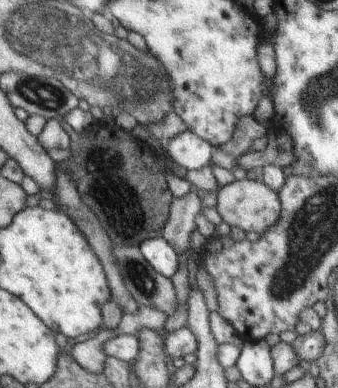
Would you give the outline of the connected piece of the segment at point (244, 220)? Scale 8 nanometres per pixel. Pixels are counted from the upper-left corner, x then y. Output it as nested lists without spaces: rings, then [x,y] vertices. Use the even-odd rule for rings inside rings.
[[[241,179],[223,185],[217,191],[216,210],[222,221],[232,227],[237,227],[253,233],[265,233],[276,222],[281,214],[281,200],[276,191],[271,191],[262,182],[258,180]]]

